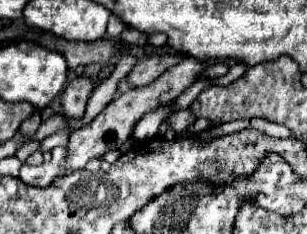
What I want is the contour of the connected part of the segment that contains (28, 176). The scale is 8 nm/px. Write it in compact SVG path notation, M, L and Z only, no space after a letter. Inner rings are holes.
M56 147L52 151L52 159L48 163L42 163L40 167L22 165L20 179L26 185L32 185L32 187L50 187L50 183L54 183L58 177L66 175L64 159L66 159L66 149L64 147Z

